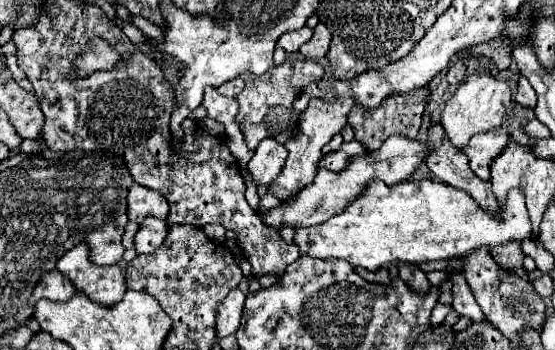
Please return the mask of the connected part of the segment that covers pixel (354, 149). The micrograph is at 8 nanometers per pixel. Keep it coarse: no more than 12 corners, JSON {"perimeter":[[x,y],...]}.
{"perimeter":[[360,141],[342,143],[340,147],[348,157],[368,153]]}

